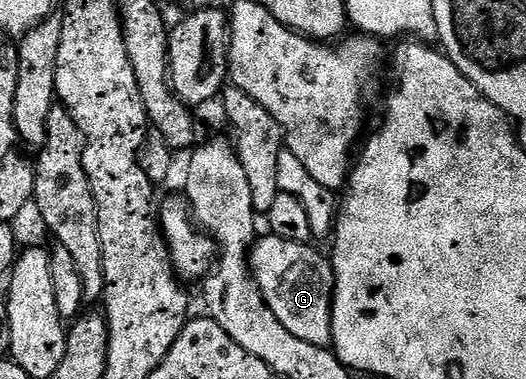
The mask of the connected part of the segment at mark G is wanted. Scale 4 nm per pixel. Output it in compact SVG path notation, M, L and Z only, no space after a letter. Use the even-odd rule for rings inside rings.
M270 233L256 238L254 247L249 252L251 276L258 283L269 309L273 309L273 317L293 333L293 337L301 337L301 341L309 341L309 345L330 348L332 346L333 325L331 324L331 300L333 298L333 268L326 254L314 251L311 243L285 241Z

